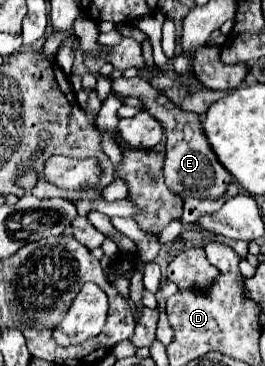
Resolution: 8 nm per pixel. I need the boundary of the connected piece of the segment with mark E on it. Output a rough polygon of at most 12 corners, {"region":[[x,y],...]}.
{"region":[[113,81],[165,131],[165,183],[181,199],[219,199],[231,175],[197,113],[147,81]]}

